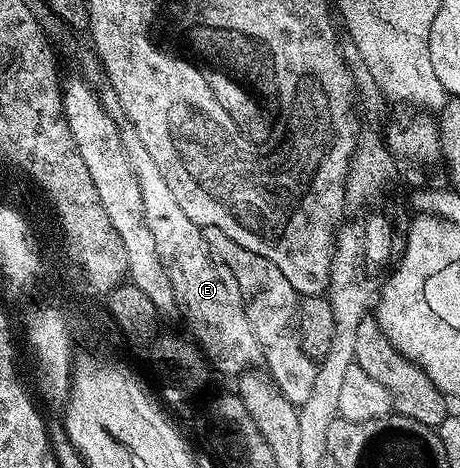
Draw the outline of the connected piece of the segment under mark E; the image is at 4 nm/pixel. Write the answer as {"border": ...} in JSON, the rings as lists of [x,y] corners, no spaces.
{"border":[[[122,125],[121,139],[135,172],[135,180],[139,180],[143,214],[147,228],[151,228],[151,236],[155,239],[155,252],[159,252],[159,260],[163,260],[163,268],[171,280],[173,294],[177,297],[177,306],[185,313],[193,329],[192,337],[196,345],[211,366],[213,361],[215,369],[232,376],[244,374],[258,365],[261,349],[255,340],[255,332],[251,332],[251,320],[247,320],[243,296],[235,276],[231,276],[231,272],[209,253],[202,227],[196,226],[191,216],[187,216],[187,212],[183,212],[183,207],[175,201],[167,180],[163,180],[143,140],[139,140],[139,132],[135,132],[131,125]]]}

